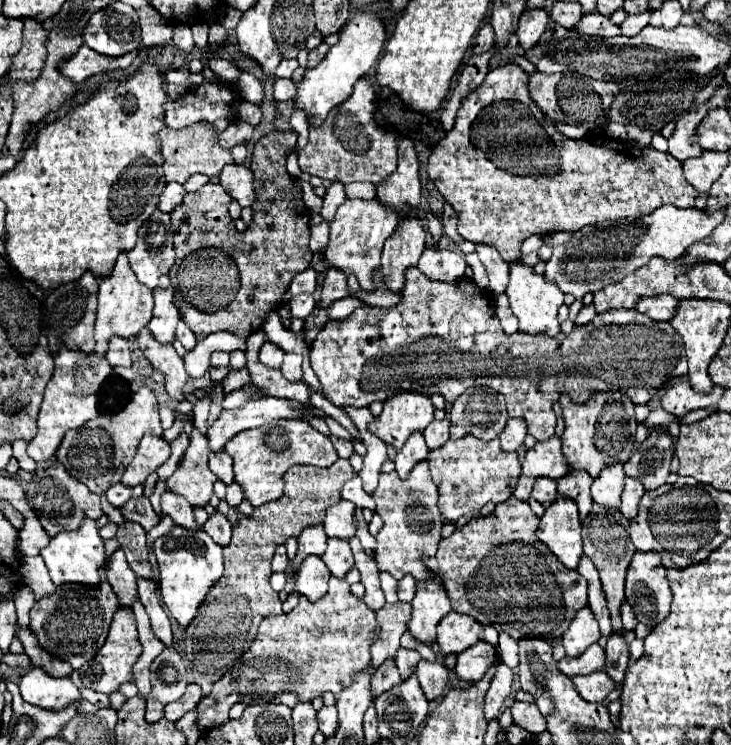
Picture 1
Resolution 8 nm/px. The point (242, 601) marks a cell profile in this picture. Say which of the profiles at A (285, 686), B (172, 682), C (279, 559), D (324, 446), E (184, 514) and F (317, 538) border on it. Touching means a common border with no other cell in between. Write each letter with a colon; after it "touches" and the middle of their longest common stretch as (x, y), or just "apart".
A: touches (241, 655)
B: touches (186, 667)
C: touches (273, 555)
D: touches (287, 471)
E: apart
F: touches (307, 527)

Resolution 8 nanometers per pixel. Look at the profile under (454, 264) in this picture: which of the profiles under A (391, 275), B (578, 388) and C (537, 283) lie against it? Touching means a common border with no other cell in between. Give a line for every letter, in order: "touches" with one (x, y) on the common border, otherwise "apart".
A: touches (420, 256)
B: touches (436, 280)
C: apart

